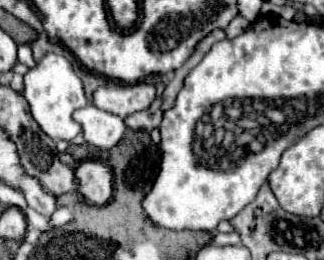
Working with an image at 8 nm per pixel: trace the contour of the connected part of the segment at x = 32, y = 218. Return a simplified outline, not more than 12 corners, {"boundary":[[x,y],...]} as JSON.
{"boundary":[[25,209],[27,232],[24,241],[35,244],[38,233],[49,229],[47,217]]}

